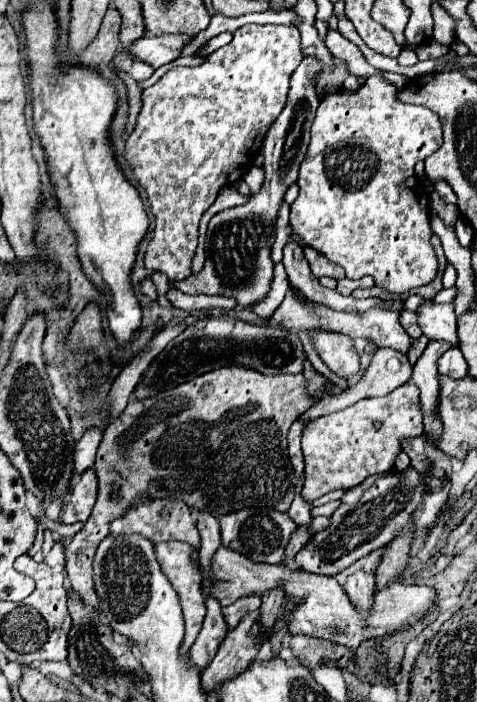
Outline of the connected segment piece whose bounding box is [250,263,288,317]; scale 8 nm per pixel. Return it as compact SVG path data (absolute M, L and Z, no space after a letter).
M278 263L278 265L274 265L274 279L272 279L270 291L266 293L266 297L264 297L262 301L252 303L252 305L250 305L250 311L254 311L254 313L260 315L260 317L272 315L274 309L282 303L286 291L288 291L288 277L286 277L284 265Z

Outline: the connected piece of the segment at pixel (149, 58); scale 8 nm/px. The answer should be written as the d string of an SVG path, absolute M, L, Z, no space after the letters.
M144 35L128 47L128 55L158 69L160 65L174 61L180 55L182 45L188 41L190 35L162 35L162 37Z

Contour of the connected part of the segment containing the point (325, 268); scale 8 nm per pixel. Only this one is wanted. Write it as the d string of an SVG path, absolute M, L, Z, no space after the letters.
M304 247L304 256L308 259L308 265L310 265L310 271L314 277L324 277L324 275L330 275L330 277L336 280L343 279L345 272L343 268L331 261L328 261L326 257L322 257L322 253L319 253L315 249L310 247Z

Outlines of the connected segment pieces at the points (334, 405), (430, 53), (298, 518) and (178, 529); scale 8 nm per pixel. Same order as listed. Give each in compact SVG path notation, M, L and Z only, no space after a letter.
M380 347L380 349L374 353L372 363L370 363L370 367L366 369L366 375L362 377L362 381L358 381L356 385L350 385L348 389L344 389L344 391L340 391L340 393L336 393L336 395L330 395L330 397L326 397L326 399L322 399L322 401L316 403L314 407L310 407L306 413L302 413L300 419L316 419L316 417L320 417L320 415L326 415L326 413L332 413L332 411L340 411L340 409L344 409L344 407L350 407L350 405L354 405L356 401L364 399L364 397L374 397L374 395L380 395L382 391L388 393L388 391L392 391L394 387L398 387L398 385L402 385L404 381L408 381L408 379L410 379L410 373L412 373L412 367L410 367L406 355L402 355L402 353L394 351L394 349L388 349L388 347Z
M430 41L428 45L418 47L418 49L416 49L416 55L418 55L418 59L436 59L436 57L440 57L440 55L444 55L444 53L448 53L448 51L450 51L450 47L438 45L436 41Z
M302 481L298 483L298 495L294 497L294 503L288 510L289 516L293 519L296 524L311 524L312 515L310 515L310 505L300 497L300 487L302 487Z
M144 501L140 503L136 509L128 511L124 517L112 521L110 525L110 535L116 537L116 535L124 535L124 533L136 533L136 535L142 535L146 539L150 539L152 543L160 543L160 541L172 541L172 539L178 539L178 541L186 541L190 545L194 545L196 549L200 547L200 535L198 535L198 529L196 529L196 523L192 519L192 513L190 509L186 509L186 505L182 505L182 501Z

